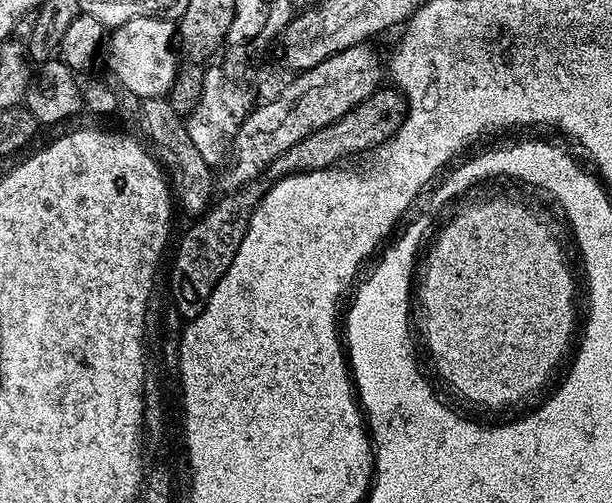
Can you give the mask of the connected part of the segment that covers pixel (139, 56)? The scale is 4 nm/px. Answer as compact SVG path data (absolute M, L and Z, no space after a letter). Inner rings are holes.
M160 17L128 19L128 23L117 26L111 33L114 34L111 37L109 34L104 53L110 56L110 65L118 76L117 84L122 84L137 99L166 97L175 88L177 81L174 80L178 77L178 61L172 44L176 37L175 22Z

